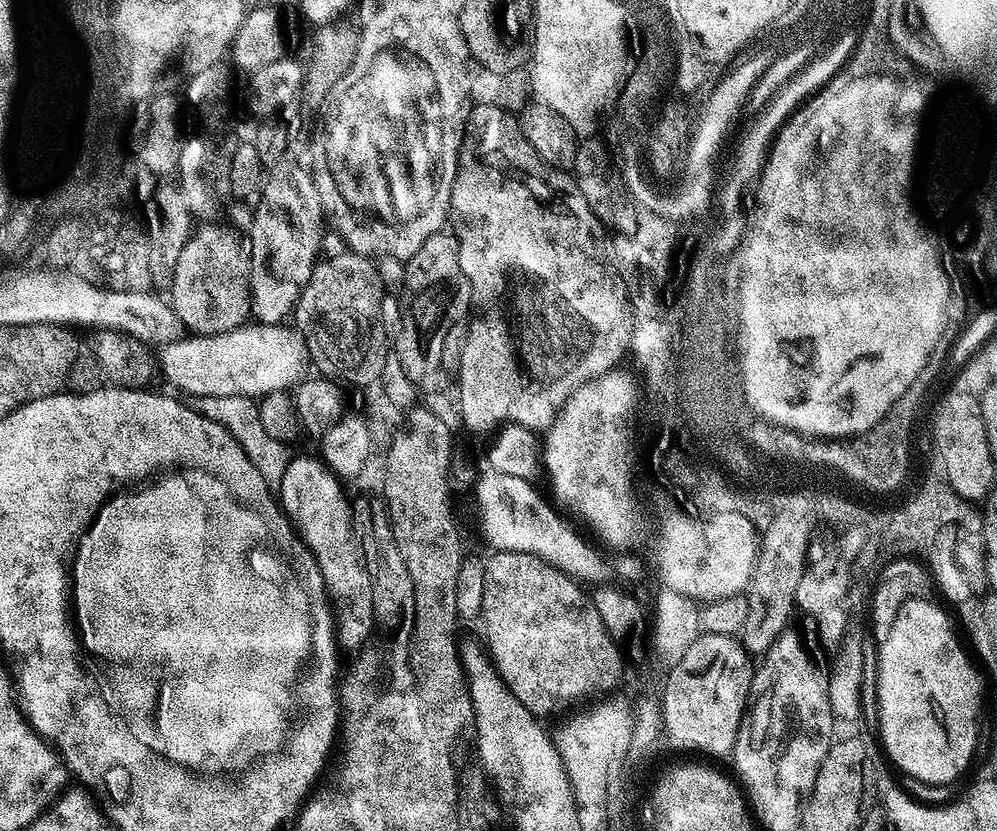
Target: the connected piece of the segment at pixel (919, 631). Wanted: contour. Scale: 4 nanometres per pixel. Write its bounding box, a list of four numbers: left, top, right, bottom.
[876,599,980,784]

